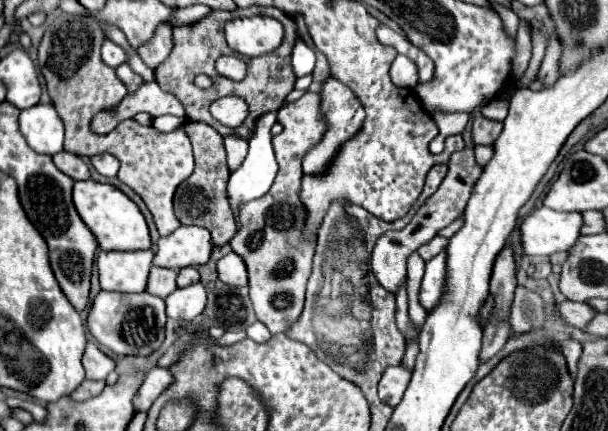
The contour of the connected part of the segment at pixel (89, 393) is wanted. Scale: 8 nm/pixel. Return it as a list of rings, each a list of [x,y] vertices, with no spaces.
[[[86,378],[86,380],[70,394],[70,398],[72,398],[72,400],[88,400],[88,398],[94,398],[96,394],[102,392],[104,386],[106,386],[104,380],[88,380],[88,378]]]

